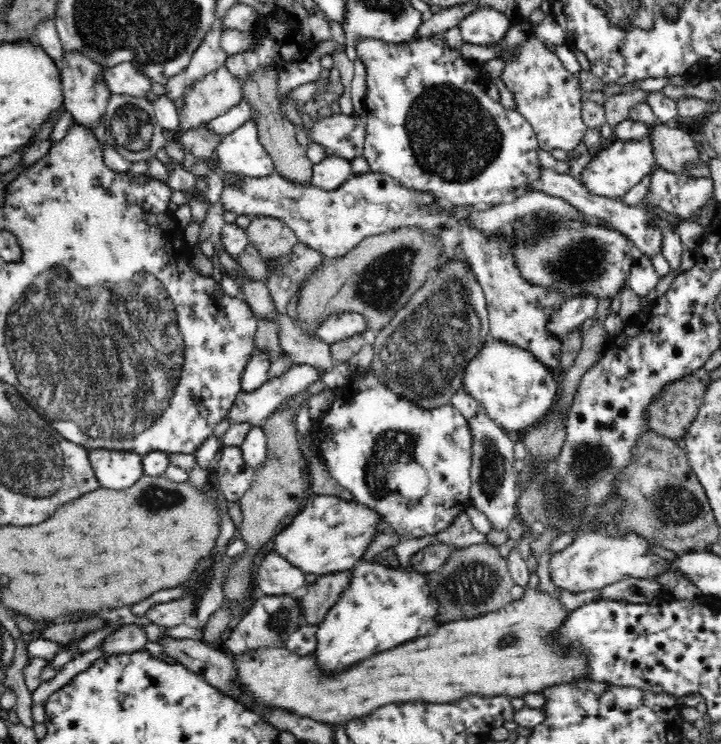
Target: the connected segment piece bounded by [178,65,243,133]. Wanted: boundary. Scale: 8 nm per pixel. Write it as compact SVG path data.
M220 66L212 72L207 72L204 76L197 78L184 92L182 96L182 106L178 108L179 128L184 133L194 128L201 128L207 120L212 120L228 112L238 105L242 99L241 82L238 77L234 77L228 66Z

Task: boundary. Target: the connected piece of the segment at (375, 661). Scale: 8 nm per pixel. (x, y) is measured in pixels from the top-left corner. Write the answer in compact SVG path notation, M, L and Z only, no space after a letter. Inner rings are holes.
M528 588L524 596L512 600L510 604L490 611L486 614L470 617L470 620L458 620L452 624L444 624L438 628L434 636L426 636L426 640L404 644L402 648L392 648L388 652L380 652L366 660L352 664L350 668L328 672L320 666L318 656L308 653L300 656L288 648L268 648L260 645L256 650L248 650L244 654L229 653L236 670L233 684L239 690L233 699L249 711L281 710L288 715L311 719L330 726L345 725L349 721L370 714L374 709L385 704L406 701L426 701L431 703L447 703L458 700L462 694L486 692L486 696L508 694L517 697L530 692L541 692L549 686L582 680L585 675L583 656L572 652L570 656L561 654L559 650L547 644L549 636L561 625L570 612L556 596L544 593L538 588Z

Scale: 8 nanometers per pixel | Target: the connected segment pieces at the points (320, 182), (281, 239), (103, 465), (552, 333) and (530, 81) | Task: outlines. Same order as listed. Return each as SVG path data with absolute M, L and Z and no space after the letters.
M326 156L313 165L310 182L327 191L336 190L352 175L354 171L348 159Z
M252 217L245 231L248 243L258 250L264 260L287 255L298 243L293 228L278 217Z
M106 448L88 450L88 459L100 487L126 490L144 475L142 456Z
M591 296L568 298L548 317L545 333L548 338L562 342L572 330L578 329L586 320L592 318L597 307L597 300Z
M528 40L522 46L512 45L518 52L518 58L504 60L501 78L514 94L517 111L522 113L531 124L537 136L540 148L551 150L573 151L586 134L587 126L581 117L580 87L577 73L570 73L561 63L561 59L548 50L546 40Z

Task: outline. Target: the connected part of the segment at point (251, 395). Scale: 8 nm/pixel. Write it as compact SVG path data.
M292 364L281 376L272 377L258 390L240 392L227 419L230 424L252 421L252 425L259 426L286 398L300 394L314 382L320 382L322 376L322 371L311 364Z

